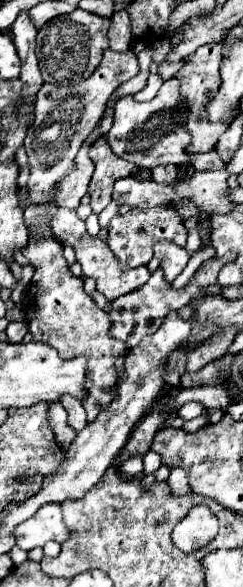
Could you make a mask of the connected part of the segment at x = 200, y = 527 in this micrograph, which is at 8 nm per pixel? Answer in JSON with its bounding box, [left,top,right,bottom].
[173,505,217,553]

